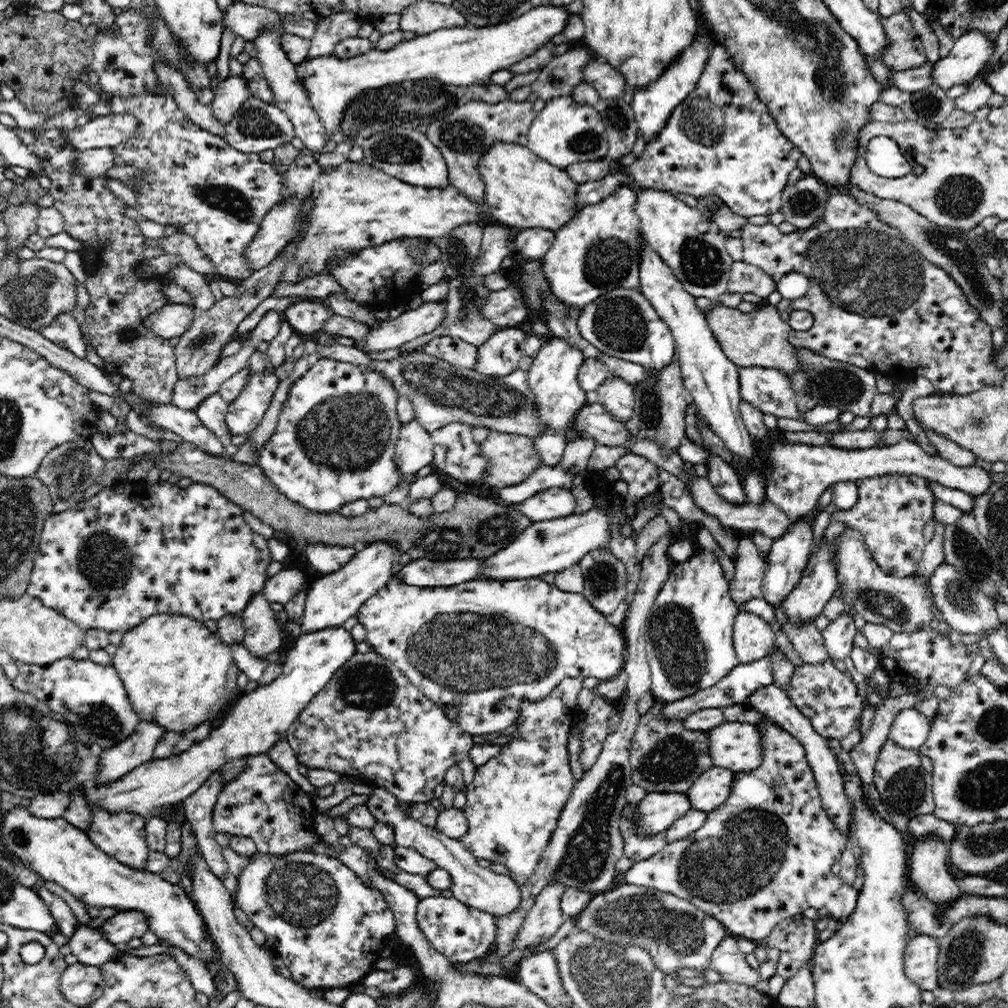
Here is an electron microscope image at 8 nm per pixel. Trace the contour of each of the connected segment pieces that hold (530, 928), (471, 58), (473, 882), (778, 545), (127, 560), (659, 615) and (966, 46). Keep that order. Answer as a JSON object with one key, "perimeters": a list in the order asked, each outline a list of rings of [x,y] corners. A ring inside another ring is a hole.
{"perimeters":[[[[552,881],[535,896],[536,900],[525,916],[522,929],[514,938],[516,948],[536,948],[556,934],[564,921],[560,906],[564,891],[560,881]]],[[[540,6],[514,20],[489,27],[467,24],[462,28],[441,28],[402,41],[387,51],[370,49],[366,54],[349,59],[341,59],[333,54],[310,58],[297,65],[296,72],[302,86],[308,91],[310,104],[326,129],[326,137],[339,144],[346,140],[341,131],[345,108],[366,91],[405,80],[422,79],[434,79],[457,87],[490,84],[492,72],[509,70],[550,42],[552,36],[560,34],[569,15],[564,6]]],[[[375,786],[365,805],[374,815],[376,823],[383,823],[394,829],[394,841],[397,846],[414,848],[428,860],[433,860],[436,866],[450,873],[451,887],[449,889],[456,900],[462,901],[470,908],[489,912],[495,917],[508,916],[514,912],[515,908],[518,908],[521,899],[520,886],[509,874],[497,874],[489,868],[482,868],[477,858],[466,848],[465,844],[462,844],[462,841],[449,838],[437,829],[425,826],[410,815],[406,815],[400,802],[398,797],[384,787]]],[[[806,515],[798,517],[780,538],[774,540],[767,554],[762,598],[772,606],[782,604],[786,595],[800,582],[802,572],[806,568],[812,544],[814,544],[814,534],[812,533],[812,525],[804,520],[806,520]]],[[[159,479],[154,484],[144,481],[124,481],[114,487],[105,488],[96,496],[78,500],[77,503],[64,512],[52,513],[44,522],[39,542],[39,549],[36,553],[31,577],[27,586],[27,593],[42,601],[48,608],[53,608],[74,621],[84,632],[90,629],[102,629],[109,633],[114,630],[128,632],[134,626],[138,626],[145,618],[152,615],[170,613],[192,617],[201,623],[204,620],[218,620],[224,615],[236,615],[241,618],[242,611],[253,594],[262,591],[265,587],[268,575],[266,568],[273,561],[267,539],[258,534],[246,523],[244,519],[245,510],[234,504],[229,498],[224,497],[216,488],[203,483],[193,483],[188,488],[179,488],[177,484],[170,484],[168,481]]],[[[697,545],[694,554],[684,562],[673,563],[666,582],[654,599],[646,624],[646,652],[651,672],[652,696],[656,701],[672,703],[693,696],[714,684],[739,662],[733,643],[733,624],[739,606],[732,599],[729,581],[724,577],[718,558]]],[[[972,29],[961,34],[949,55],[932,66],[932,84],[948,90],[956,84],[968,84],[986,66],[994,54],[995,42],[982,31]]]]}

